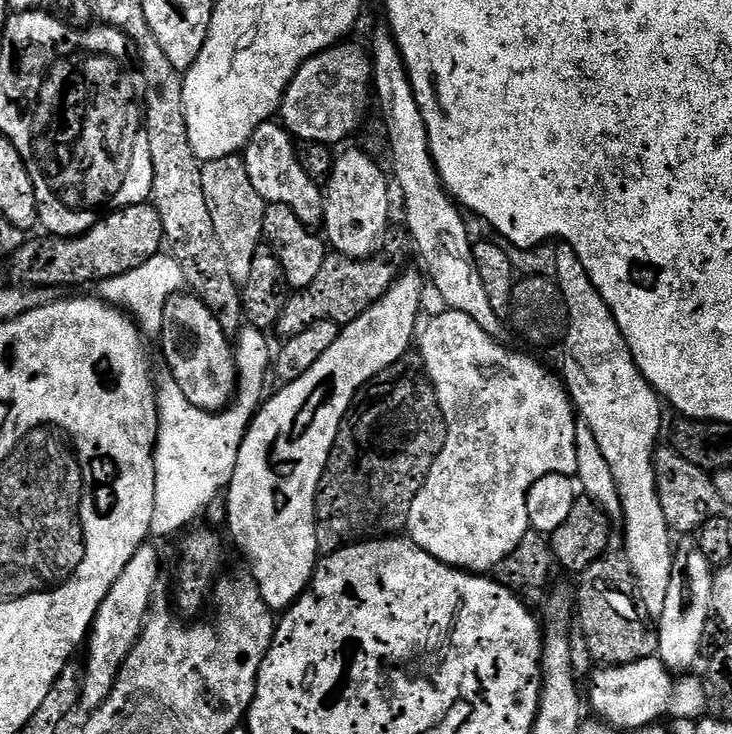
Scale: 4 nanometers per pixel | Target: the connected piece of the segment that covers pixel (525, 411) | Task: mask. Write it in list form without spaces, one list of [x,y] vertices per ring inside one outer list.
[[[451,310],[441,313],[423,325],[418,336],[418,356],[427,379],[436,390],[448,433],[442,454],[438,454],[422,490],[418,490],[418,498],[414,498],[410,506],[406,532],[413,544],[451,568],[488,574],[506,554],[516,549],[530,530],[530,486],[534,486],[538,478],[546,478],[546,474],[575,477],[578,413],[557,373],[555,376],[547,372],[532,356],[503,348],[501,341],[486,334],[474,318]]]

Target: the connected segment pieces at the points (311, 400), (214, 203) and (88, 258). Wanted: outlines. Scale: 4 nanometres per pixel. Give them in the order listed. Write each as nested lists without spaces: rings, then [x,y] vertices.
[[[417,272],[397,275],[390,290],[378,303],[370,306],[370,310],[366,310],[357,320],[343,325],[334,346],[330,346],[330,350],[326,350],[326,354],[322,354],[322,358],[318,358],[318,362],[314,362],[314,366],[310,366],[302,378],[283,385],[261,403],[260,411],[244,435],[232,483],[226,489],[226,525],[236,535],[237,546],[248,555],[252,563],[250,575],[255,578],[266,606],[273,613],[280,614],[291,608],[311,584],[312,573],[316,571],[316,491],[320,488],[324,467],[344,417],[361,389],[373,383],[391,364],[409,355],[411,348],[408,347],[411,344],[413,347],[417,339],[418,325],[421,323],[420,299],[426,289],[425,277]]]
[[[237,154],[207,161],[201,167],[202,190],[206,194],[206,206],[210,206],[210,219],[218,233],[218,243],[230,269],[230,278],[243,286],[254,270],[254,254],[264,240],[264,209],[266,202],[254,190],[250,174],[246,174],[243,155]]]
[[[151,202],[131,204],[107,213],[81,236],[45,235],[43,239],[25,239],[22,247],[10,258],[11,279],[29,290],[72,288],[75,284],[99,285],[102,280],[142,266],[151,256],[161,255],[166,244],[162,218]]]

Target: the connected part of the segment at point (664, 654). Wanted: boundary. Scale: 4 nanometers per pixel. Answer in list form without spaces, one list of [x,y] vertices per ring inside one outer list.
[[[684,538],[679,541],[678,547],[674,552],[674,566],[670,574],[670,591],[666,594],[666,610],[662,610],[662,614],[658,618],[658,646],[660,651],[658,658],[670,670],[676,668],[688,668],[684,670],[692,670],[696,664],[696,659],[700,656],[700,643],[704,640],[704,631],[708,628],[708,616],[713,615],[712,591],[714,590],[714,565],[706,558],[706,554],[702,554],[702,550],[697,546],[695,539]]]

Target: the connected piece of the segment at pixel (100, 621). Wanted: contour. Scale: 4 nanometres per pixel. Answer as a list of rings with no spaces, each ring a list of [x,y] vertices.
[[[148,542],[141,544],[134,558],[130,558],[126,570],[122,570],[118,582],[114,582],[110,594],[106,594],[96,612],[95,620],[92,621],[86,641],[88,661],[82,664],[81,709],[95,710],[104,705],[110,690],[116,685],[124,659],[135,646],[140,631],[144,629],[144,622],[150,615],[152,596],[158,590],[159,584],[156,583],[160,580],[160,556],[150,545]]]

